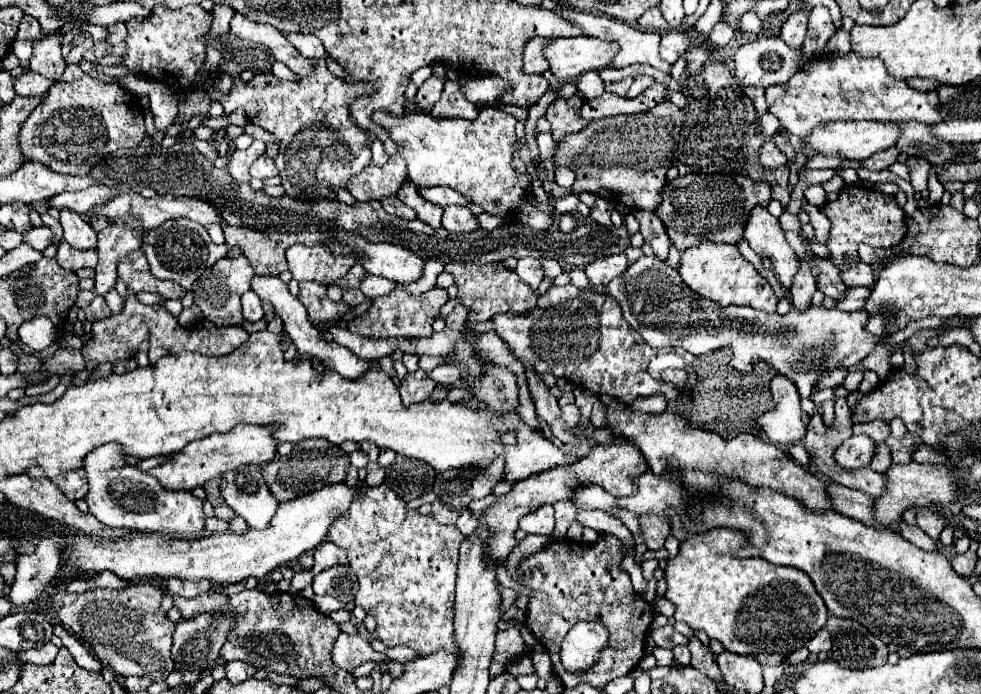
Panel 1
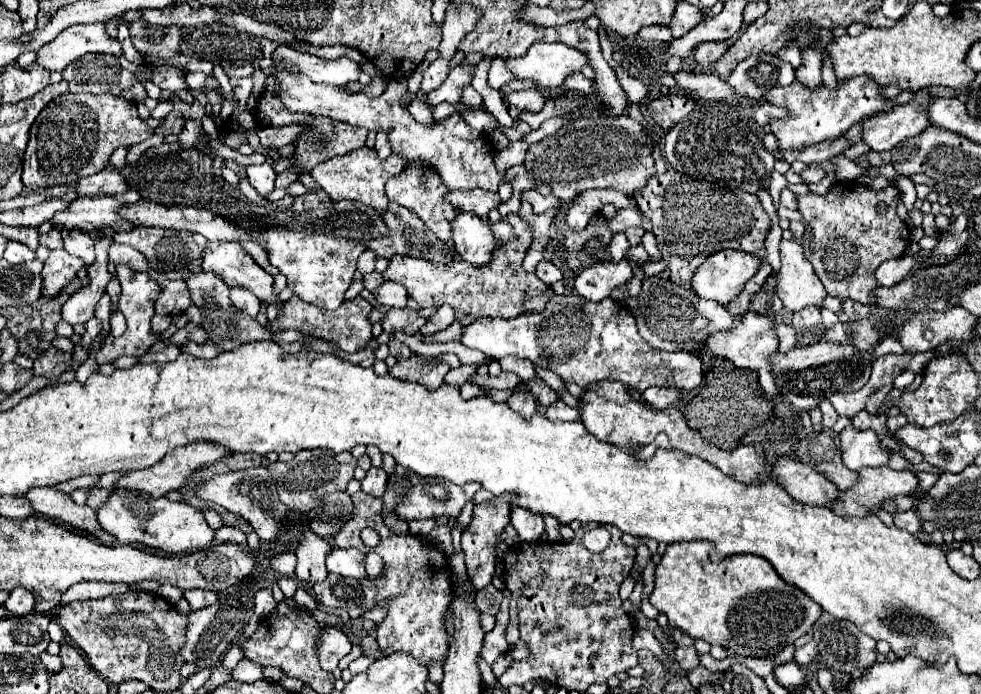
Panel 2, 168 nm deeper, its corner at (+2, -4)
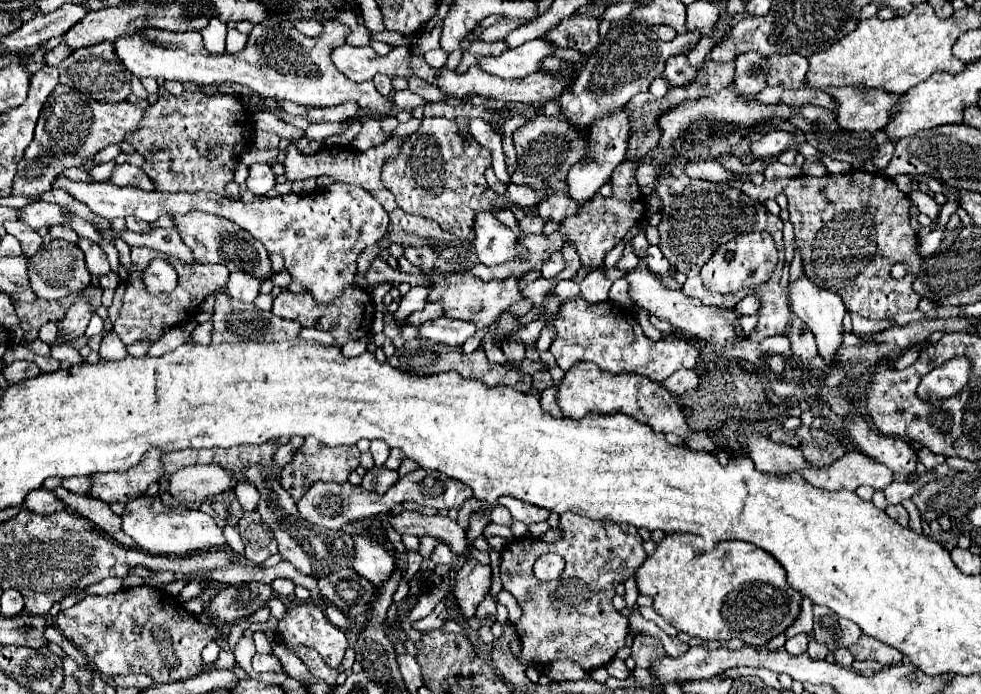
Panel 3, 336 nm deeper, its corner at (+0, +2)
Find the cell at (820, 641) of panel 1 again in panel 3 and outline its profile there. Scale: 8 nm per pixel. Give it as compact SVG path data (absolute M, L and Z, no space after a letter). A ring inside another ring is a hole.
M799 634L799 636L793 636L793 638L787 638L785 642L785 650L789 654L805 654L807 652L807 634Z

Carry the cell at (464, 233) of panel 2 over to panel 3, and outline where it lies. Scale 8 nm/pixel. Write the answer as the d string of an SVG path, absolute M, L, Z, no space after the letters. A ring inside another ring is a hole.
M479 212L473 222L475 240L471 240L477 258L485 266L505 264L515 256L523 254L523 248L517 246L517 236L501 224L491 212Z

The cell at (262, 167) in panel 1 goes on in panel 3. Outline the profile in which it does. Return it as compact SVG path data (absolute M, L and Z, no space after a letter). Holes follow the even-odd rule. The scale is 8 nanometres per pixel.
M253 164L249 166L247 188L255 196L267 196L275 188L275 174L269 164Z

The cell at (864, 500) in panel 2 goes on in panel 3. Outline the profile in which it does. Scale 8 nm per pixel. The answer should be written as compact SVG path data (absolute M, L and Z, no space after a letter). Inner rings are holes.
M847 452L829 468L809 468L801 470L801 476L823 490L837 492L837 490L851 490L855 492L859 486L867 484L875 490L885 490L893 482L893 474L887 466L873 462L869 456L861 452Z

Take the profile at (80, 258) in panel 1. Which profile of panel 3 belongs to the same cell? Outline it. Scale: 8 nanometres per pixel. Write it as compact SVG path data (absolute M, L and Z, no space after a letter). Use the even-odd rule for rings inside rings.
M51 240L49 244L43 244L29 262L29 274L33 292L43 300L61 300L71 292L81 292L91 282L91 274L83 262L83 252L77 244L65 240Z

